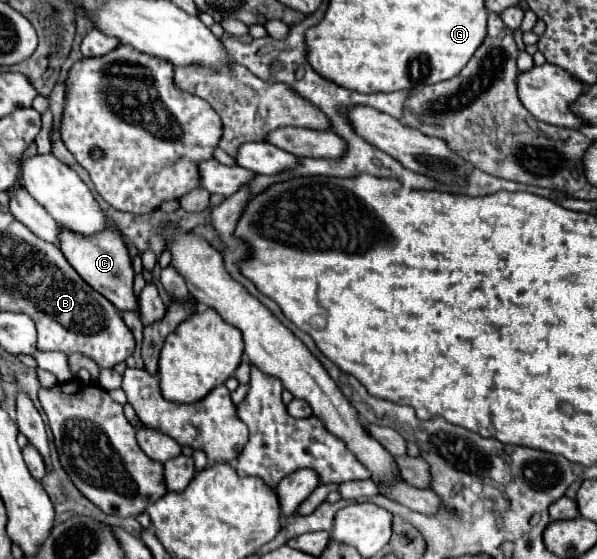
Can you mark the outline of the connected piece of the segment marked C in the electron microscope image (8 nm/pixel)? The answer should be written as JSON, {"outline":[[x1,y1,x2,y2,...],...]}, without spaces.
{"outline":[[106,229,96,237,80,237,70,231,60,233,60,249,68,263,78,271,78,275,100,295,104,295,118,311,138,311,138,297,134,293,134,271,132,261,124,243,124,235,116,229]]}

